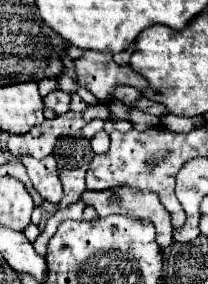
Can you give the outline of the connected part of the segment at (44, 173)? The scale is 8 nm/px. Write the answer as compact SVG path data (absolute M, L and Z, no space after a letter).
M21 155L21 163L27 169L27 175L31 179L33 189L45 199L57 205L63 197L63 187L59 181L59 167L57 167L57 157L49 155L45 159L35 159L31 155Z

